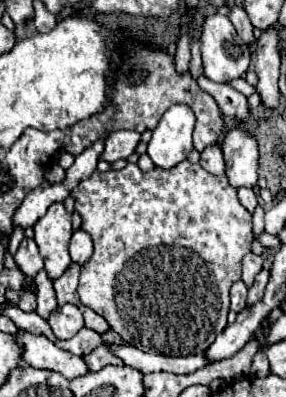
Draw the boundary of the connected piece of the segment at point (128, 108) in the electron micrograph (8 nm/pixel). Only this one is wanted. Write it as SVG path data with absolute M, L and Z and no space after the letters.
M121 39L117 45L117 55L119 63L111 75L109 107L105 107L101 113L91 115L85 121L75 123L73 127L67 127L63 145L65 151L69 151L71 155L79 155L83 149L91 147L97 139L105 137L105 133L111 133L113 129L135 129L139 133L143 133L145 129L153 129L161 115L175 103L185 103L195 113L197 123L193 131L193 145L199 153L205 147L219 143L219 139L225 135L225 121L219 105L209 93L201 91L189 71L175 71L175 59L167 51L139 39Z

